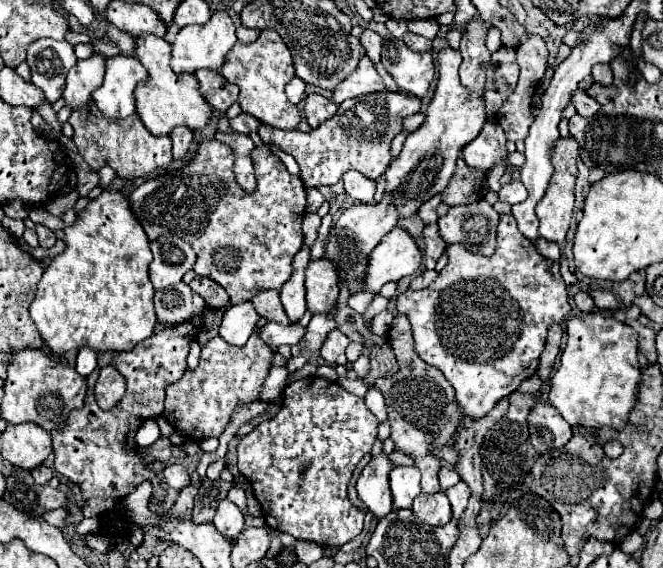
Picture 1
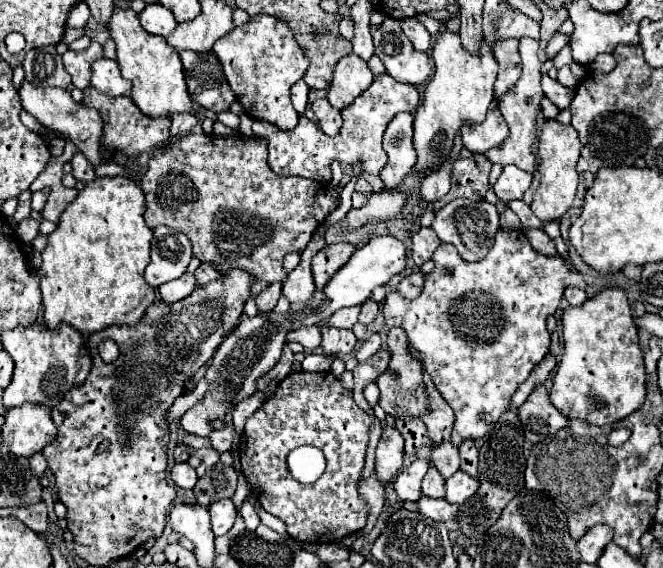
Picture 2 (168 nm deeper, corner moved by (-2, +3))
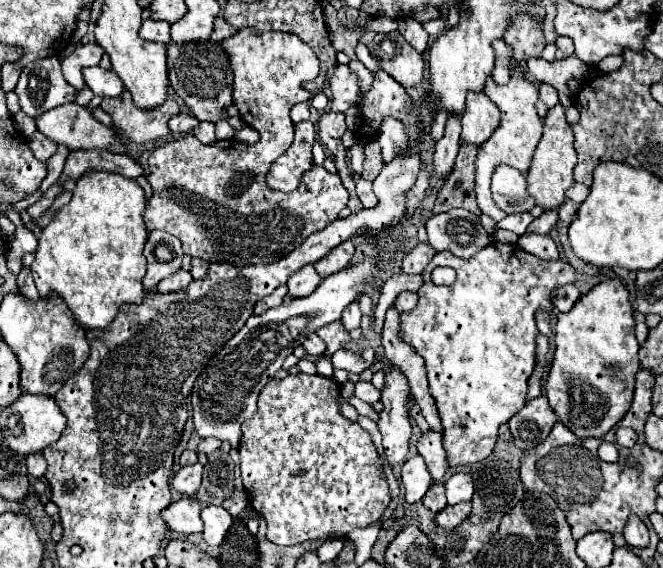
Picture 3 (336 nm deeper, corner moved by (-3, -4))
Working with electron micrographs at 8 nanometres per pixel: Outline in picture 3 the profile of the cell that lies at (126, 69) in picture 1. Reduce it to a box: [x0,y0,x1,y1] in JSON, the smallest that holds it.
[82,67,124,97]

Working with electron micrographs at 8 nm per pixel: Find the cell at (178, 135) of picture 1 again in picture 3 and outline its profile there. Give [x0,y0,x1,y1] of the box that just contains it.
[170,113,200,135]

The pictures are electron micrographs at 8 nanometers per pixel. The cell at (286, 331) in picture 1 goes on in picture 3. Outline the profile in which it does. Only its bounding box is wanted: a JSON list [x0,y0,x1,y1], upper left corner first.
[302,333,326,357]

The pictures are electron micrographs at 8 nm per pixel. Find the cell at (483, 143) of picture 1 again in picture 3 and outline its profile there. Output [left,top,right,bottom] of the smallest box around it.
[462,91,500,145]

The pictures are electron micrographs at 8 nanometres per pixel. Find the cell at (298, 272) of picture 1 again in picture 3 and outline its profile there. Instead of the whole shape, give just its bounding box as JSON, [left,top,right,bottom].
[288,267,320,297]

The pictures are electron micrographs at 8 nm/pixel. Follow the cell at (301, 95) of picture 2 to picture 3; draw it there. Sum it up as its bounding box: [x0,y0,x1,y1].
[290,103,310,123]

